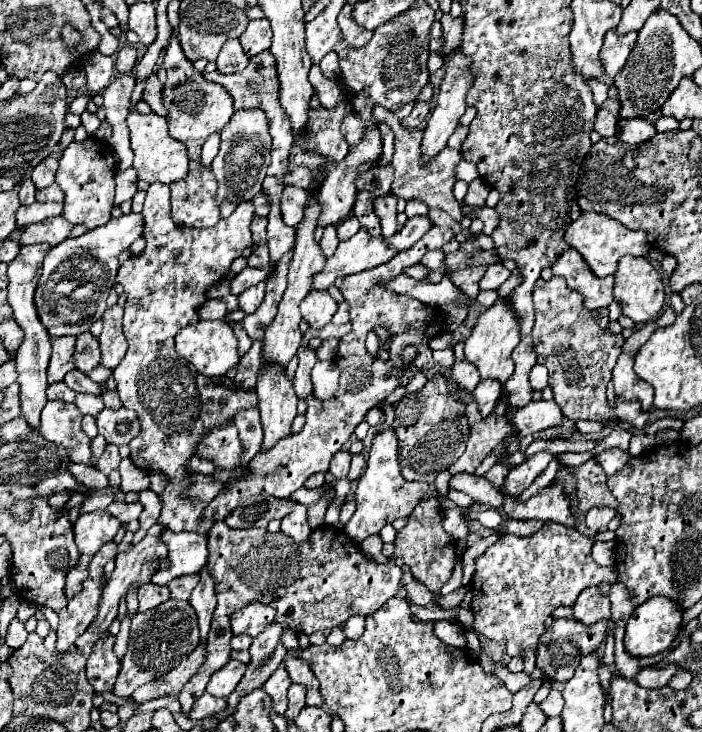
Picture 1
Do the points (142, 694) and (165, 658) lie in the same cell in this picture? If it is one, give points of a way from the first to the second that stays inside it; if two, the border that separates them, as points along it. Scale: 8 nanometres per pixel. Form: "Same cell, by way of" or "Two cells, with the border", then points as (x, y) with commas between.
Two cells, with the border (137, 689), (177, 668), (193, 653), (201, 641)

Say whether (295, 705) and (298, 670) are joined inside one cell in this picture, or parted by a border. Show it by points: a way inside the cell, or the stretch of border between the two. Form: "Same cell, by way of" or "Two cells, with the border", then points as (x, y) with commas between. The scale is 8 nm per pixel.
Two cells, with the border (293, 684), (301, 684), (307, 688), (306, 706)

